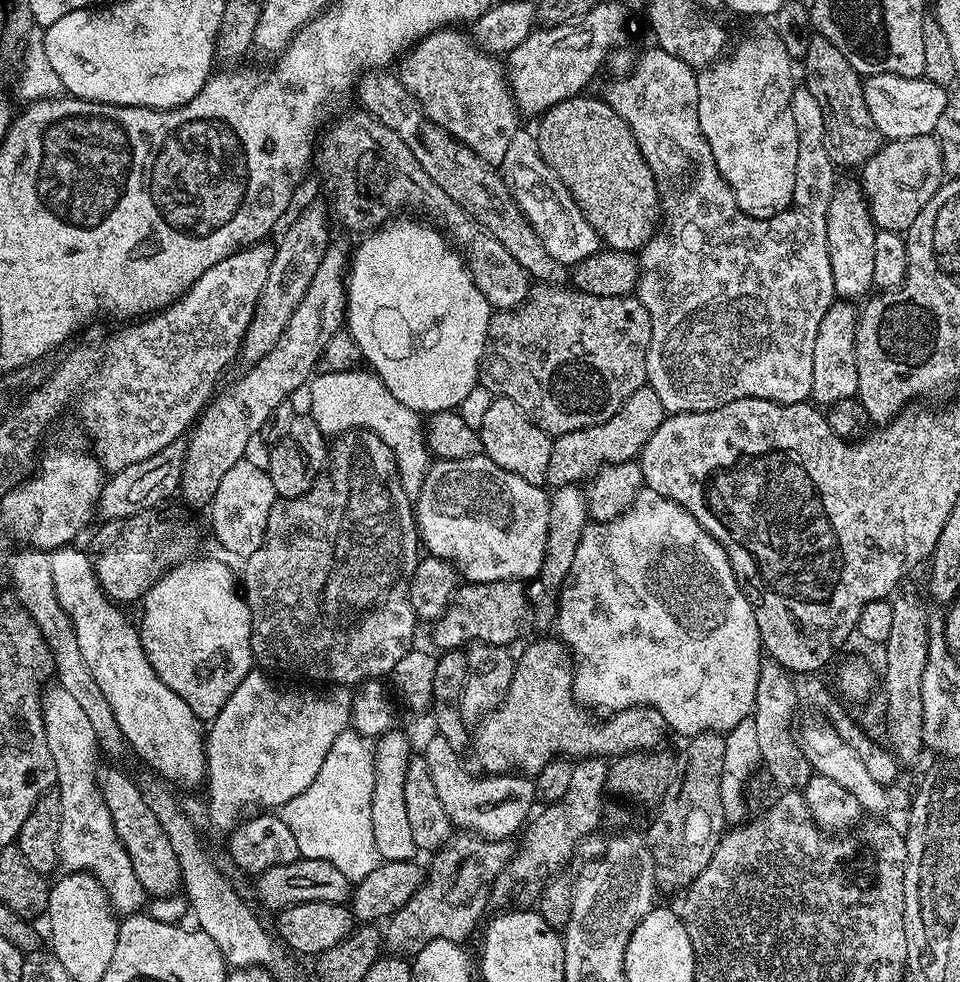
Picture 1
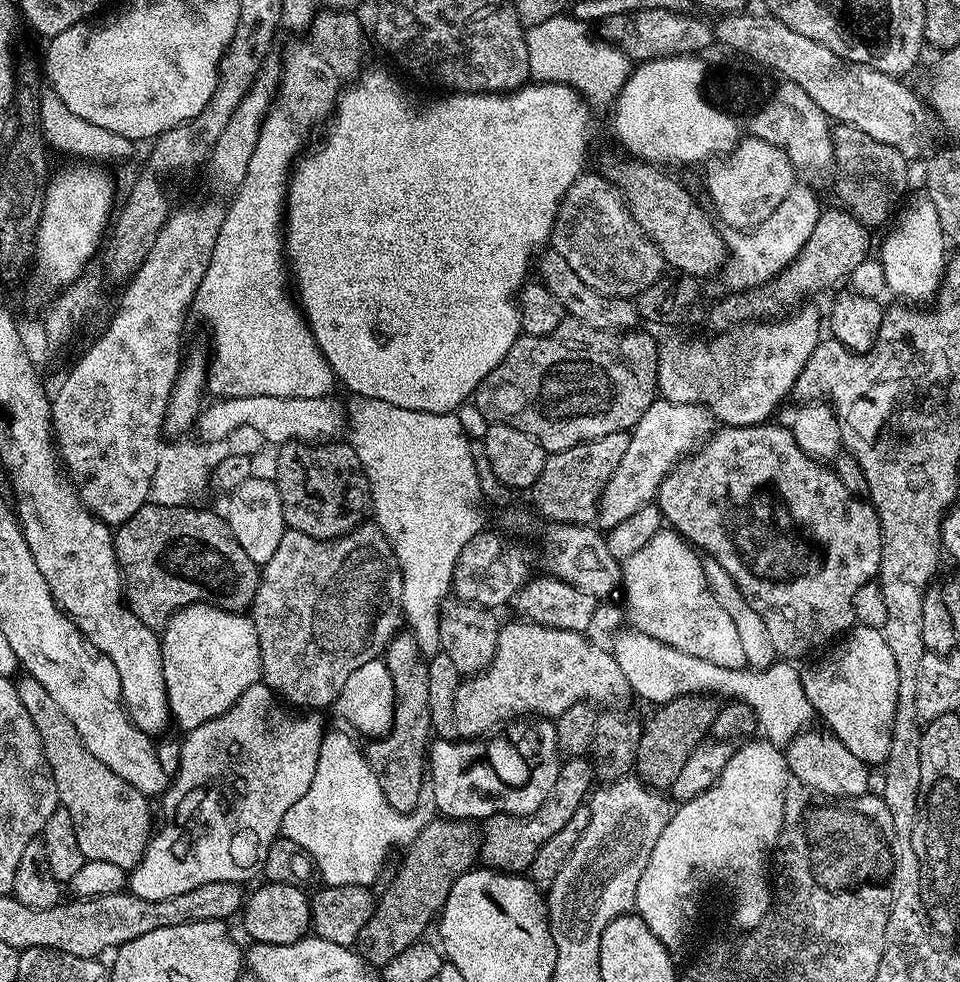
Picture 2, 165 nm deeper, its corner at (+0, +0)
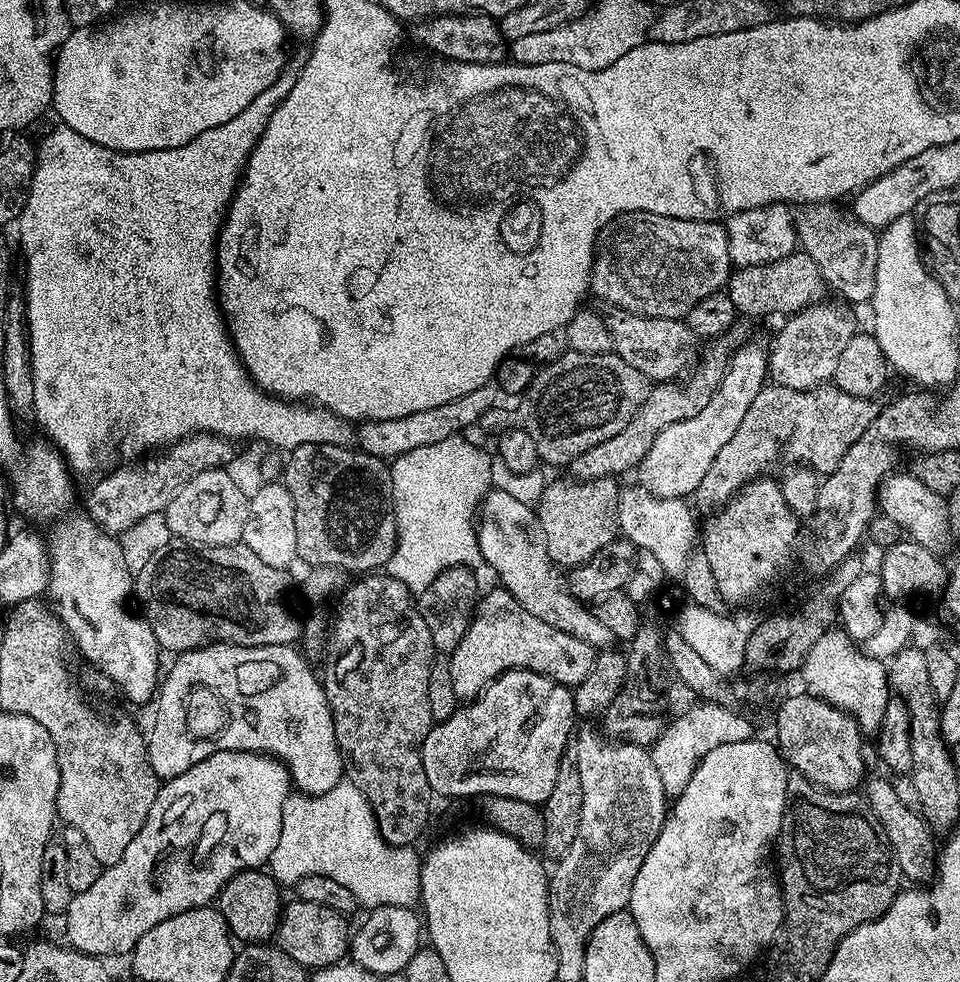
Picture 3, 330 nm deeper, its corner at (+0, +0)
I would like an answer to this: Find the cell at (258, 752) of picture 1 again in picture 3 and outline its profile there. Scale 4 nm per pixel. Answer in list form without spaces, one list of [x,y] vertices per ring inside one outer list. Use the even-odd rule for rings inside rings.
[[[212,752],[210,758],[190,766],[182,774],[174,778],[163,781],[150,806],[150,814],[146,814],[146,822],[138,834],[134,834],[134,842],[126,846],[126,854],[118,862],[107,865],[101,871],[98,882],[90,886],[90,890],[82,890],[75,893],[68,907],[68,911],[63,913],[64,928],[68,931],[67,943],[78,952],[85,952],[88,956],[97,958],[109,958],[108,956],[120,956],[131,953],[136,943],[146,934],[146,930],[154,930],[158,922],[166,922],[174,914],[182,914],[186,910],[194,910],[211,905],[219,897],[220,890],[226,882],[239,872],[244,872],[248,868],[259,869],[267,865],[272,857],[274,846],[278,846],[278,834],[282,834],[282,806],[288,801],[290,795],[290,777],[288,769],[280,763],[274,756],[265,756],[263,752]]]

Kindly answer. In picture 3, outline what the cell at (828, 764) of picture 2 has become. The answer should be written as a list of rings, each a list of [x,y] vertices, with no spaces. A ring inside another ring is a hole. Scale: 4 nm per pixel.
[[[809,694],[802,696],[785,695],[780,701],[776,712],[776,737],[774,743],[784,758],[785,765],[793,773],[805,776],[809,783],[815,784],[818,788],[823,788],[829,792],[843,794],[859,789],[862,784],[864,774],[864,744],[860,741],[862,731],[856,723],[854,717],[840,708],[836,708],[826,700]]]

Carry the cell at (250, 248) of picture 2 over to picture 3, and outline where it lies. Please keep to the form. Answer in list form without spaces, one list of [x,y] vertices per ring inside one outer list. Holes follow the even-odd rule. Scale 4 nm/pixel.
[[[285,63],[280,77],[266,90],[262,90],[262,94],[258,94],[258,98],[254,98],[254,102],[250,102],[250,106],[246,106],[242,114],[234,114],[230,122],[222,122],[222,126],[214,126],[177,148],[153,152],[115,152],[101,144],[90,142],[90,138],[82,138],[82,134],[78,134],[73,128],[63,126],[57,126],[44,141],[39,141],[36,170],[32,175],[28,201],[18,221],[20,248],[24,251],[22,295],[27,312],[30,358],[33,364],[34,420],[44,427],[43,435],[64,457],[73,473],[94,471],[96,460],[106,459],[115,450],[116,444],[123,440],[125,446],[133,448],[136,454],[174,444],[183,436],[195,436],[198,432],[211,432],[213,436],[235,438],[237,441],[265,440],[266,443],[285,450],[303,444],[349,443],[349,425],[334,413],[315,406],[305,406],[300,402],[281,402],[277,397],[269,396],[256,387],[232,344],[232,337],[228,334],[228,325],[216,295],[216,237],[220,235],[220,226],[224,222],[229,204],[232,203],[232,193],[240,182],[248,156],[266,130],[274,110],[288,97],[290,90],[294,90],[300,70],[299,63]]]

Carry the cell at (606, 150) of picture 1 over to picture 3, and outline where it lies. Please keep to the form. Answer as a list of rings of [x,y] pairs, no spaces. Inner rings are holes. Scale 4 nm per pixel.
[[[797,250],[778,262],[736,268],[728,277],[726,291],[741,317],[772,316],[775,312],[781,312],[781,317],[787,318],[812,304],[821,303],[825,299],[826,285],[819,266],[807,253]]]

